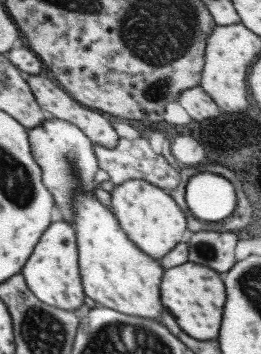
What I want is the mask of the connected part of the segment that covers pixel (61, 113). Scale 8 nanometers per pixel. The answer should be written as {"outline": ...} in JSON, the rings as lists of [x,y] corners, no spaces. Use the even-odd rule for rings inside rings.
{"outline":[[[46,73],[39,75],[24,75],[26,83],[33,93],[36,103],[45,111],[45,114],[53,119],[66,120],[74,124],[81,132],[92,142],[93,145],[99,145],[103,148],[113,148],[118,141],[117,134],[113,131],[111,123],[105,115],[97,111],[84,107],[76,100],[73,100],[61,86]]]}

